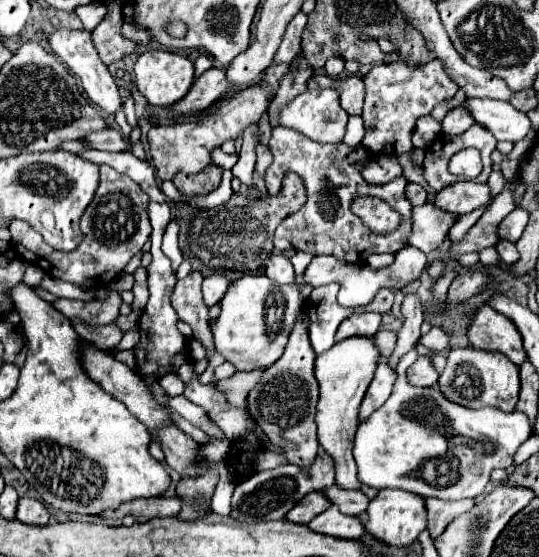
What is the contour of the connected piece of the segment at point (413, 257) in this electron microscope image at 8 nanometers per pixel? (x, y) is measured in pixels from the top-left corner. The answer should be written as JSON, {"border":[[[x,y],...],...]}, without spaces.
{"border":[[[404,247],[396,253],[396,259],[392,265],[382,267],[382,269],[372,269],[368,263],[348,263],[342,259],[336,259],[332,255],[314,255],[306,269],[306,283],[310,285],[328,285],[328,283],[338,283],[341,289],[338,294],[338,302],[343,307],[362,307],[368,305],[380,289],[396,289],[402,291],[406,285],[412,281],[420,279],[424,269],[428,267],[428,259],[420,249],[414,247]]]}

